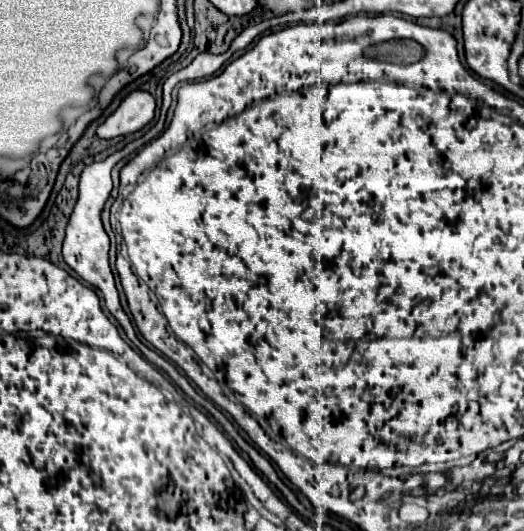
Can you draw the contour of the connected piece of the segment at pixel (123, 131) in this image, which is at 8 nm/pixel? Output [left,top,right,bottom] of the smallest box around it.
[98,91,156,139]

